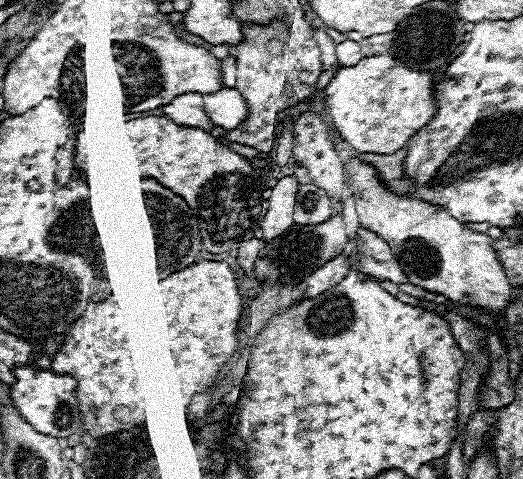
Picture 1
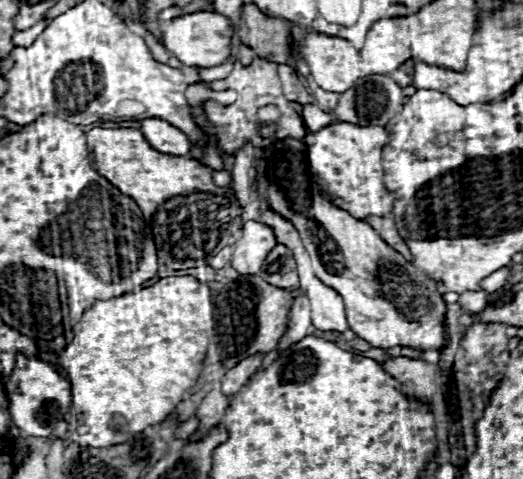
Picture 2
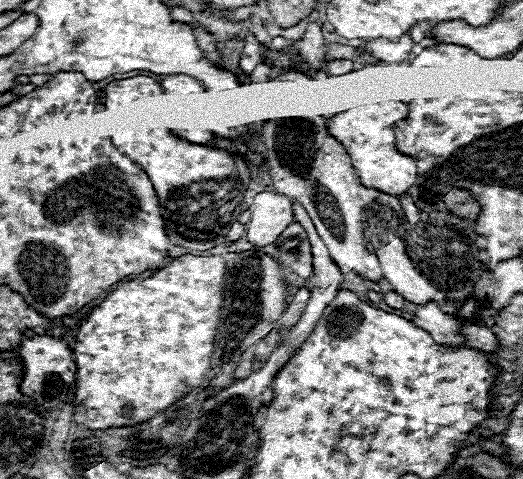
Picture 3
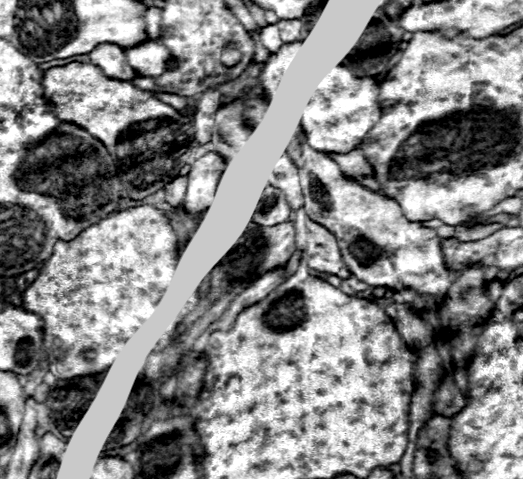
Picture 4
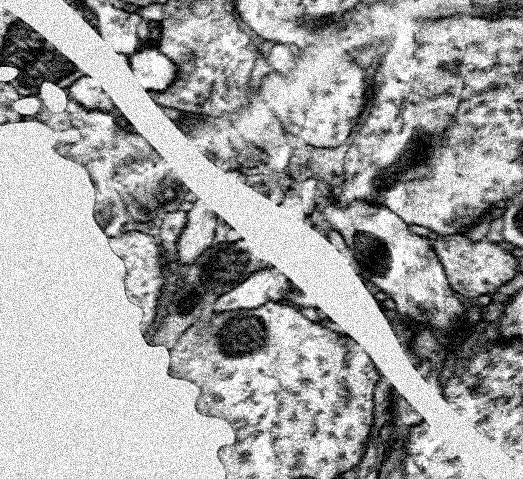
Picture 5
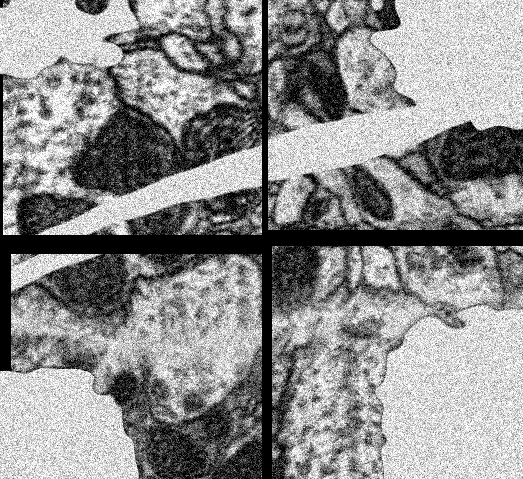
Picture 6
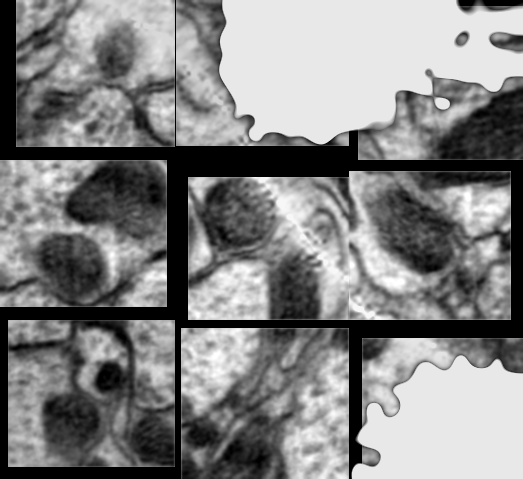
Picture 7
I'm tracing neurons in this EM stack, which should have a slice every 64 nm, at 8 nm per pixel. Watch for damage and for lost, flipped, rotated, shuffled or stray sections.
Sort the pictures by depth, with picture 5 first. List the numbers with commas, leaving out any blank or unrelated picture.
5, 1, 4, 6, 2, 7, 3

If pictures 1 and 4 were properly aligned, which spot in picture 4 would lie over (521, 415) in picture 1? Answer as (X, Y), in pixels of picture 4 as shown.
(472, 420)

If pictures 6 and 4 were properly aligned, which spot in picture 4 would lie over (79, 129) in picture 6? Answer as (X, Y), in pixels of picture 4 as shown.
(16, 138)

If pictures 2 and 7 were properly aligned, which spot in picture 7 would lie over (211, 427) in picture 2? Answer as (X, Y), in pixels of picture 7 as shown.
(272, 401)

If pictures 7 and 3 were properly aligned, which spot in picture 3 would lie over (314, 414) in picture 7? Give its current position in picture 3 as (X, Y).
(287, 402)

